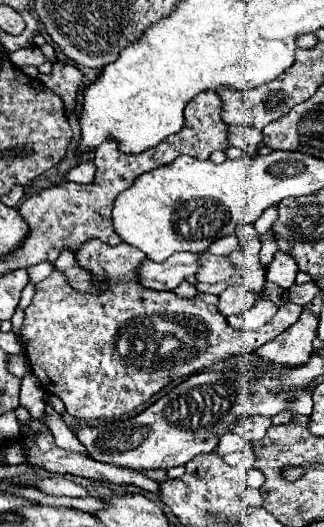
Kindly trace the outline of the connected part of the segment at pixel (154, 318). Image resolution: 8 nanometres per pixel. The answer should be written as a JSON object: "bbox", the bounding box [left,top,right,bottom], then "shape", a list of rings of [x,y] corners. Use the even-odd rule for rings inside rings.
{"bbox":[20,240,302,424],"shape":[[[90,240],[84,248],[80,248],[76,260],[82,268],[88,268],[96,280],[108,278],[110,288],[100,296],[80,296],[64,284],[64,276],[60,276],[60,272],[52,272],[46,280],[36,284],[36,294],[24,310],[26,316],[20,340],[24,342],[32,372],[40,378],[42,388],[48,394],[58,396],[64,402],[66,412],[82,424],[96,424],[108,418],[120,420],[126,414],[132,414],[172,380],[202,372],[204,368],[210,368],[230,356],[254,352],[290,328],[302,314],[302,306],[288,302],[280,306],[276,316],[262,328],[236,330],[220,314],[218,296],[214,294],[198,294],[188,300],[178,298],[172,292],[152,292],[148,288],[140,288],[140,284],[136,284],[136,264],[146,260],[146,256],[130,244],[120,242],[118,246],[108,246],[100,244],[100,240]]]}

